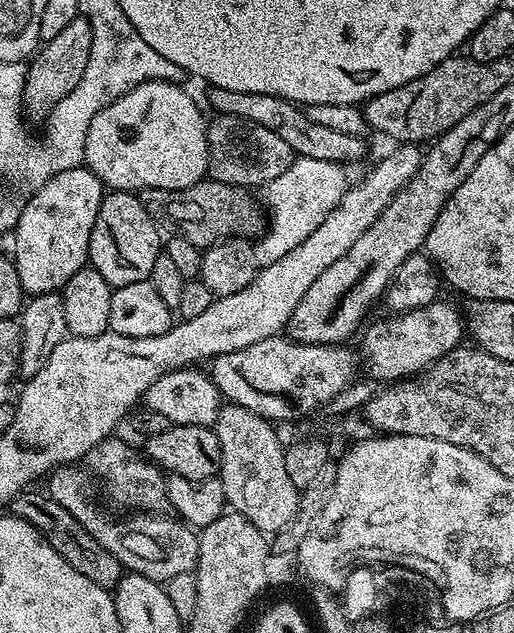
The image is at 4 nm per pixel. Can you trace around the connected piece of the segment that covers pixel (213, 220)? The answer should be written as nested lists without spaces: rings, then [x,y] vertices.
[[[207,178],[201,184],[193,184],[181,192],[162,192],[160,198],[163,210],[172,219],[183,220],[186,224],[199,224],[200,227],[207,228],[214,238],[258,238],[267,231],[268,220],[264,215],[263,205],[258,205],[254,196],[253,191]]]

